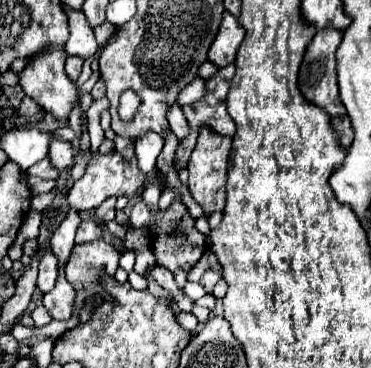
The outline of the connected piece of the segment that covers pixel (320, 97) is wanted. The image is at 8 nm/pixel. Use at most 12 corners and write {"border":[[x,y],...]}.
{"border":[[317,30],[301,70],[303,96],[345,116],[335,50],[343,32]]}

